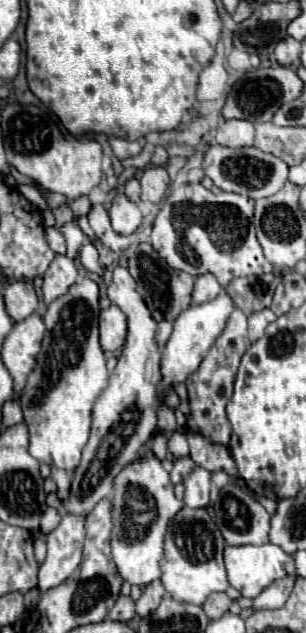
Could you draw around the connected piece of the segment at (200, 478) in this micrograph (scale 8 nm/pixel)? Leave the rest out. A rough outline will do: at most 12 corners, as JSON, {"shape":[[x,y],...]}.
{"shape":[[195,468],[185,478],[189,508],[207,508],[211,472]]}

